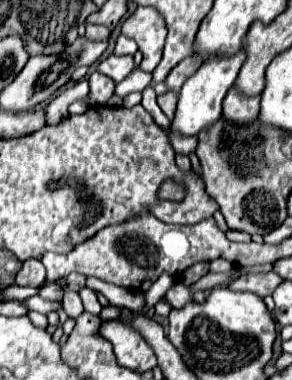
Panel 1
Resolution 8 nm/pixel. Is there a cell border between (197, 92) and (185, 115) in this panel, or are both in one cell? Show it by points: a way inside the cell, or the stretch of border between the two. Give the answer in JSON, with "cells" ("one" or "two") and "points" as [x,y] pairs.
{"cells":"one","points":[[190,103]]}

